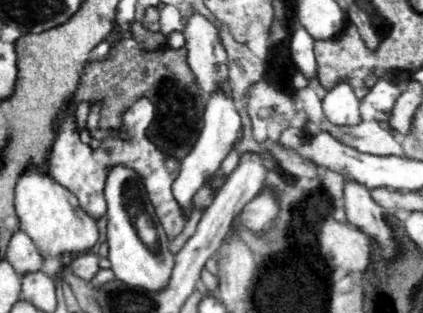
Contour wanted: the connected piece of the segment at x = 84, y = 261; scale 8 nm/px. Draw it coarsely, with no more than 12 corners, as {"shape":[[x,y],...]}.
{"shape":[[98,254],[74,256],[70,270],[84,282],[98,272]]}

